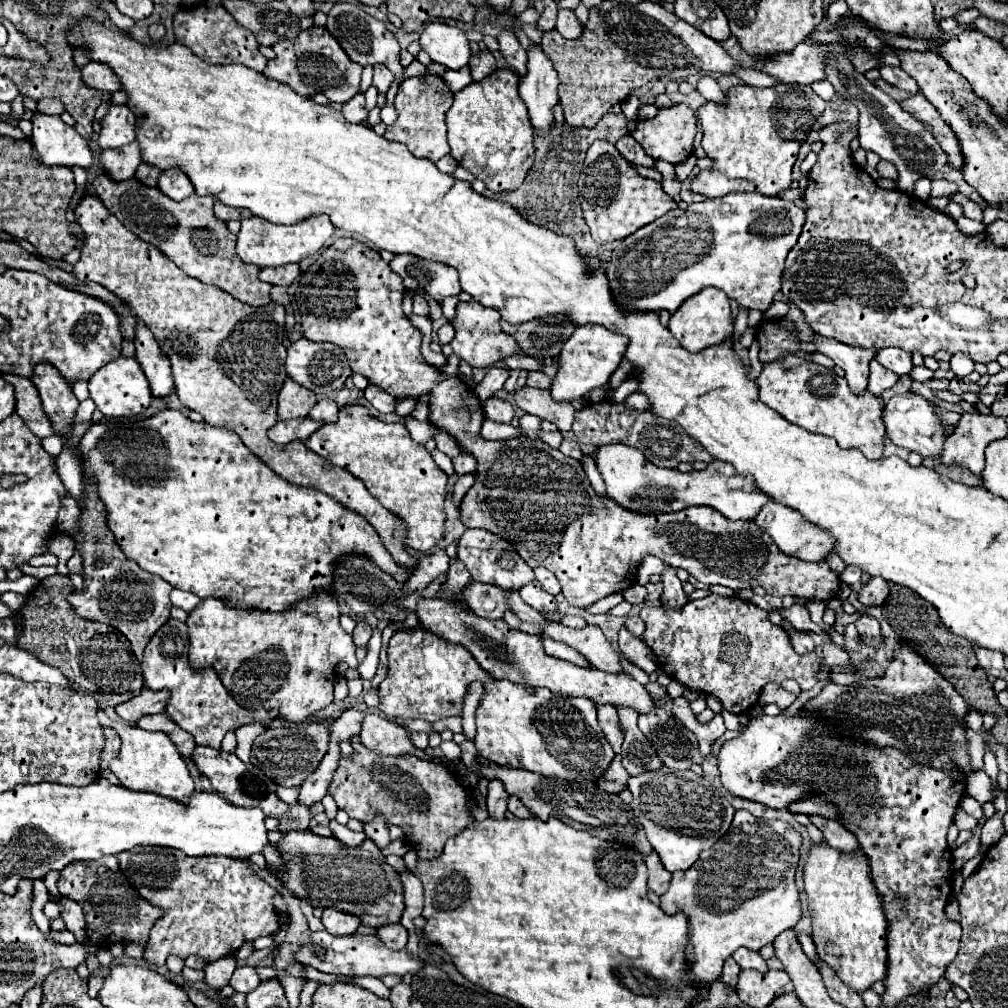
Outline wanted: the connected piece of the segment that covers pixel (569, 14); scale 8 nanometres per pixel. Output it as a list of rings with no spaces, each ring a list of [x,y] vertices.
[[[560,10],[558,20],[556,20],[556,30],[564,38],[576,38],[576,36],[580,36],[582,26],[580,26],[580,22],[572,10]]]

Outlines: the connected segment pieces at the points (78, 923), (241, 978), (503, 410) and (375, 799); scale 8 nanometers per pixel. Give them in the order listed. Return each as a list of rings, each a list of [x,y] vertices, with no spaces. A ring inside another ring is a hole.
[[[58,898],[56,900],[62,908],[62,918],[64,918],[64,924],[66,924],[66,930],[70,930],[78,942],[82,942],[86,938],[86,932],[84,932],[84,912],[80,908],[80,904],[76,904],[74,900],[68,900],[68,898]]]
[[[252,966],[236,968],[236,972],[232,974],[232,980],[230,980],[230,986],[242,994],[252,992],[254,988],[258,988],[258,984],[260,984],[260,978],[256,974],[256,968],[252,968]]]
[[[492,396],[484,402],[484,414],[490,420],[498,420],[498,422],[510,422],[514,418],[514,406],[498,396]]]
[[[352,736],[350,744],[354,746],[354,754],[350,758],[340,756],[340,764],[334,772],[334,778],[328,786],[328,794],[334,798],[338,810],[344,810],[350,818],[356,818],[360,822],[372,820],[376,812],[384,814],[388,818],[388,824],[396,824],[404,830],[404,834],[410,838],[412,844],[418,844],[418,856],[424,860],[434,860],[442,854],[442,848],[448,838],[454,838],[458,832],[462,832],[468,824],[474,822],[468,810],[468,790],[460,786],[456,776],[448,772],[446,766],[420,760],[416,756],[380,756],[378,752],[372,752]]]

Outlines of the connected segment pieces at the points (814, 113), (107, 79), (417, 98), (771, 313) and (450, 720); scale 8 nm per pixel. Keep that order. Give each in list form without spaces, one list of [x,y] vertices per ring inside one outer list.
[[[780,84],[772,88],[754,88],[754,86],[736,86],[728,94],[728,104],[720,106],[714,102],[706,102],[698,109],[698,118],[702,122],[704,138],[702,138],[702,148],[708,158],[712,158],[714,166],[712,172],[700,170],[692,184],[690,190],[694,194],[702,194],[706,198],[720,198],[730,192],[760,192],[764,196],[778,196],[780,192],[788,190],[792,184],[792,166],[798,156],[798,148],[802,140],[806,140],[808,132],[812,130],[812,124],[816,118],[822,114],[822,108],[826,102],[814,94],[810,86],[798,86],[798,84]]]
[[[88,62],[82,70],[80,70],[84,84],[88,88],[96,88],[100,92],[116,92],[120,90],[120,82],[116,78],[116,74],[106,66],[106,64],[98,64],[98,62]]]
[[[424,74],[418,78],[408,78],[400,84],[396,94],[396,110],[398,120],[386,128],[386,140],[406,144],[408,150],[418,158],[428,158],[432,162],[438,162],[442,156],[450,152],[448,140],[446,140],[446,122],[444,114],[452,106],[452,92],[446,86],[446,82],[440,76]]]
[[[774,302],[766,312],[764,312],[764,318],[766,320],[778,320],[778,318],[784,318],[788,312],[788,304],[786,302]]]
[[[460,716],[448,717],[431,724],[435,732],[441,733],[450,730],[452,733],[462,733],[462,718]]]

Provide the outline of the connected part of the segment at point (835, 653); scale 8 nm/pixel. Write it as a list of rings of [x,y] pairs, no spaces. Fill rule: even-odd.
[[[824,642],[822,644],[822,658],[826,658],[826,666],[832,668],[832,666],[848,666],[850,660],[848,660],[848,652],[840,646],[836,646],[834,642]]]

